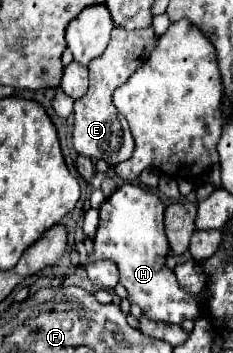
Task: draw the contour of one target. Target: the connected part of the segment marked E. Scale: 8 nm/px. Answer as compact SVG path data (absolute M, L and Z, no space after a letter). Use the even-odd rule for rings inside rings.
M115 28L111 32L111 42L107 50L89 64L89 90L83 98L75 102L75 122L73 122L73 148L93 160L105 160L109 164L119 164L127 160L133 152L133 138L129 132L129 124L121 114L117 114L117 108L113 106L113 90L117 90L121 84L125 84L139 66L145 64L145 58L155 50L157 36L153 28L141 28L141 30L123 30Z

